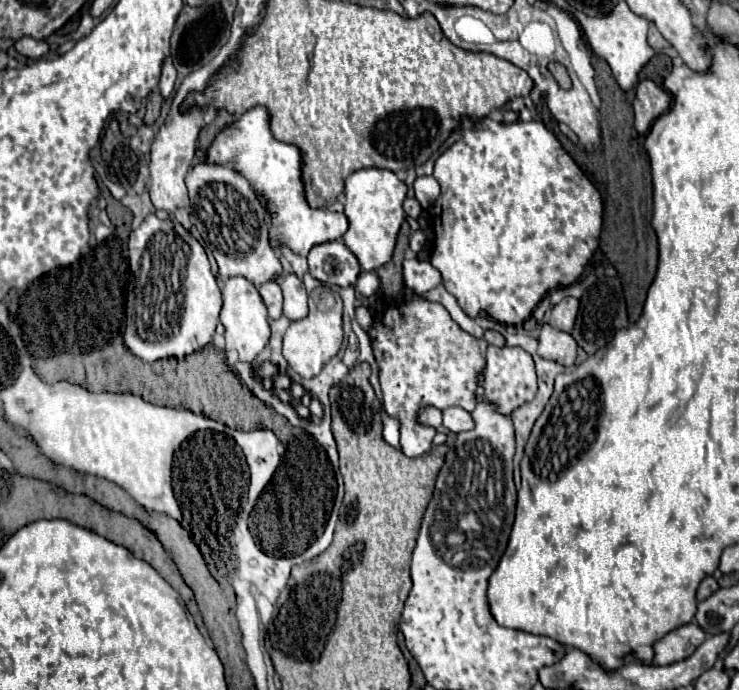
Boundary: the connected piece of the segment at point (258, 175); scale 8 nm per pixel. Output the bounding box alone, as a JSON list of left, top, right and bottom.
[206,106,348,256]

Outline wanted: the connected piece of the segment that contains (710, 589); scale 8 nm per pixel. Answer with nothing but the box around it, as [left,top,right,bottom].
[696,576,718,600]

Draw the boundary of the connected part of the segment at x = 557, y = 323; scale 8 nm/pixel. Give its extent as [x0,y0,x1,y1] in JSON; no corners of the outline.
[548,298,578,332]

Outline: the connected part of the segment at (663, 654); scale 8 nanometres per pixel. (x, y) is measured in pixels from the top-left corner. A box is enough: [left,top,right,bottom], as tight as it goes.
[652,622,706,666]

